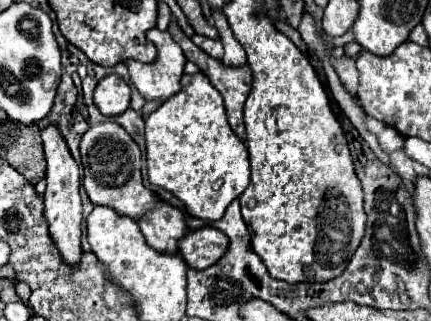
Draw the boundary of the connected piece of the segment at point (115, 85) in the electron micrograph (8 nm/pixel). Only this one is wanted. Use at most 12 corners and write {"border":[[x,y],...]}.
{"border":[[118,75],[100,79],[94,103],[116,117],[130,107],[130,87]]}

